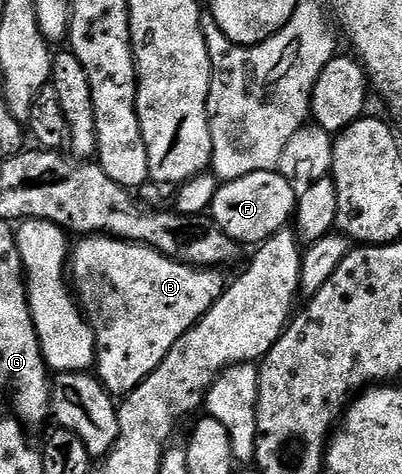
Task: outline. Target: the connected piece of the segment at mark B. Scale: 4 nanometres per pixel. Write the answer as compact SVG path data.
M90 235L70 251L70 286L84 318L96 338L95 374L113 397L129 395L174 349L174 345L210 310L224 292L225 272L211 267L191 267L174 261L143 243L127 243L111 235Z

